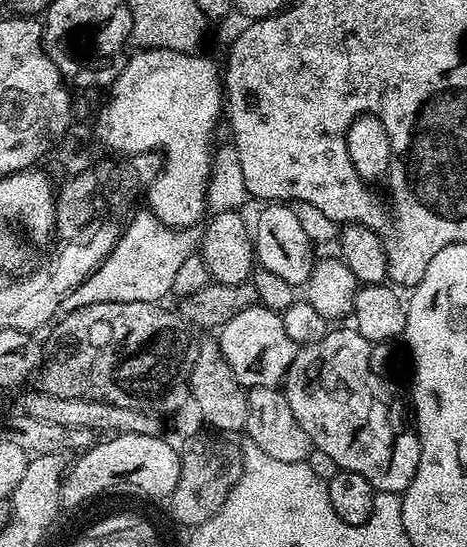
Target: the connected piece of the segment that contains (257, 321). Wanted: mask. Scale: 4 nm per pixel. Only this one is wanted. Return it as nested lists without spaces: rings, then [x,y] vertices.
[[[260,303],[241,311],[241,315],[233,315],[233,319],[229,319],[229,323],[218,330],[217,340],[225,363],[229,363],[233,375],[243,387],[278,386],[289,371],[297,352],[295,341],[289,339],[285,331],[282,316]]]

